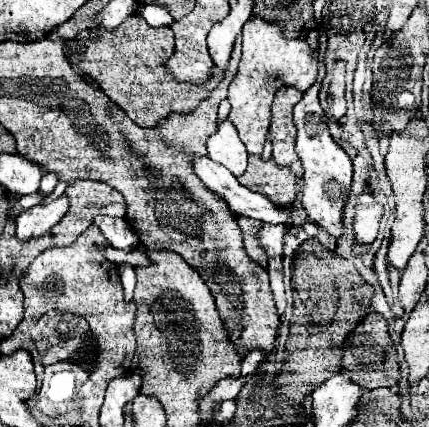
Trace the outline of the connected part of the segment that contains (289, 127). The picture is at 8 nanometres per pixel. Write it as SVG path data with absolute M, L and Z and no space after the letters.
M281 87L271 105L271 145L273 145L273 161L281 167L289 167L299 157L295 155L295 125L293 125L293 105L303 95L297 87Z

